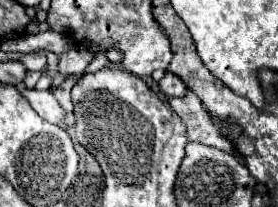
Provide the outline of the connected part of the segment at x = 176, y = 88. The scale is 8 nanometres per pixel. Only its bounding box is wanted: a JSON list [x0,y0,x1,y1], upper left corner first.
[160,72,186,96]

